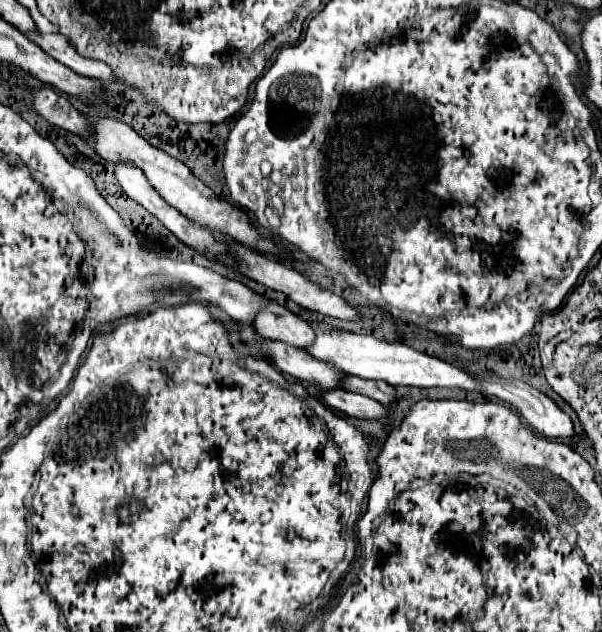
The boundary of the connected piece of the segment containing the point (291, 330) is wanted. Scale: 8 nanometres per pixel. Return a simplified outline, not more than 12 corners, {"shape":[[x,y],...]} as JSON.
{"shape":[[273,300],[255,314],[263,338],[305,348],[311,326]]}

